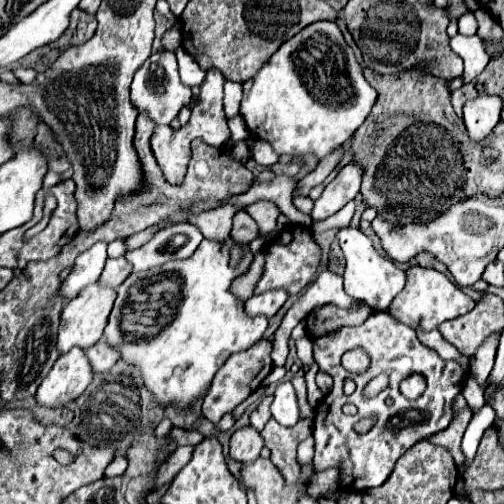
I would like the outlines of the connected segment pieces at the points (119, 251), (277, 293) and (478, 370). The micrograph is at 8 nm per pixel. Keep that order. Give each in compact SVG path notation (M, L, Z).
M125 238L116 239L108 245L108 258L118 258L127 251L125 247Z
M272 289L268 293L252 295L246 301L246 313L248 315L266 315L266 317L272 317L286 303L286 299L288 299L288 293L284 293L284 289Z
M488 337L474 353L474 363L470 363L470 371L472 375L478 379L478 383L484 383L494 367L494 355L496 355L496 347L498 347L498 339Z

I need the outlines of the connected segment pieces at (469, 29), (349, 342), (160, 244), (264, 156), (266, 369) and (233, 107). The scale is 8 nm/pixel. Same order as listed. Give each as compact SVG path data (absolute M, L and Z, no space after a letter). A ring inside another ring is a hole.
M468 12L458 19L458 33L465 36L475 35L478 29L478 22L474 13Z
M374 311L372 319L368 319L368 321L362 323L360 327L344 327L344 329L340 329L338 333L334 333L334 335L330 335L330 337L326 335L326 337L322 337L322 339L316 339L316 341L314 341L314 359L316 359L316 363L318 363L320 369L322 369L322 359L338 359L338 365L340 365L338 371L344 371L344 373L338 373L338 371L328 373L328 375L332 375L332 379L334 379L334 387L332 387L332 391L324 397L324 401L320 403L320 407L316 409L316 417L314 417L314 421L316 421L316 427L314 427L314 439L316 439L314 467L316 467L316 471L328 469L328 467L336 467L336 465L342 467L342 477L340 477L342 489L358 489L358 491L364 491L364 489L370 489L370 487L380 487L380 485L390 477L390 473L392 473L396 461L398 461L414 443L424 441L424 439L432 437L432 433L440 433L442 429L446 429L446 427L450 425L450 421L454 419L454 399L456 399L456 395L460 393L462 381L464 381L464 375L466 375L464 369L462 369L456 361L444 361L444 359L440 359L440 355L438 355L434 349L428 349L428 347L424 347L424 345L418 341L418 337L416 337L416 333L414 333L412 327L400 325L394 317L390 317L390 315L384 313L384 311ZM354 347L366 349L366 351L370 353L370 359L372 359L372 365L370 365L368 373L360 375L360 393L358 393L358 375L348 373L348 371L340 365L342 353L346 353L346 351L350 351L350 349L354 349ZM380 371L382 371L382 373L388 373L390 385L388 385L384 391L380 391L380 395L376 395L376 397L370 397L370 399L364 397L364 395L362 395L364 387L368 385L370 379L374 379L376 375L380 375ZM412 373L420 373L420 375L424 375L424 379L426 379L426 391L424 391L424 393L420 395L420 399L416 399L416 401L408 401L408 399L398 391L400 381L402 381L404 377L412 375ZM344 379L352 379L352 381L356 383L356 391L354 391L350 397L346 397L346 395L342 393L342 383L344 383ZM388 397L392 399L392 405L390 405L390 407L386 405L386 399L388 399ZM344 403L354 403L354 405L358 405L358 413L356 413L356 415L344 415L344 413L342 413L342 405L344 405ZM370 415L374 415L374 417L378 419L376 425L374 425L368 433L358 435L358 433L354 431L354 423L360 421L360 419L364 419L364 417L370 417Z
M178 223L174 227L158 231L140 249L128 251L126 259L134 265L134 271L148 271L164 265L166 261L190 257L202 243L202 233L190 223Z
M256 139L254 141L252 152L252 158L263 167L269 167L277 163L280 158L280 156L274 152L271 145L261 139Z
M260 339L258 343L254 343L248 351L244 353L236 353L232 357L228 357L228 361L218 369L204 401L202 401L202 415L210 421L210 423L218 423L226 413L232 413L236 405L240 405L246 397L250 397L262 383L262 379L272 371L272 359L270 359L270 351L272 351L272 343L266 339Z
M226 81L224 83L224 111L228 117L238 115L242 101L242 85L236 81Z

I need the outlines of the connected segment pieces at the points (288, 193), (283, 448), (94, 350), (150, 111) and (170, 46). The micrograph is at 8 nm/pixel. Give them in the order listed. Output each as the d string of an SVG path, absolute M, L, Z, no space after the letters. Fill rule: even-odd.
M278 175L272 181L254 181L252 187L244 195L230 197L224 203L232 203L232 205L238 205L238 207L244 207L244 205L256 203L260 199L270 199L270 201L274 201L280 207L282 214L286 215L291 223L308 227L312 224L310 216L299 211L292 203L292 195L296 191L296 185L298 185L296 179Z
M270 419L260 435L264 439L264 447L270 449L272 463L282 471L286 483L296 483L300 479L296 447L300 441L312 435L312 421L302 419L294 427L282 427L278 421Z
M100 339L96 345L88 347L86 355L90 359L94 373L104 373L106 369L112 369L112 365L120 357L120 353L116 353L116 349L112 349L112 345L108 345L104 339Z
M150 57L136 71L130 85L130 97L138 113L146 113L156 125L170 125L180 109L190 105L192 89L180 81L178 69L174 69L174 65L160 65L158 59ZM152 65L164 69L166 79L162 83L156 83L156 77L152 75ZM148 85L158 85L158 89L148 89Z
M172 27L172 29L164 35L164 39L162 39L164 49L168 49L168 51L178 49L178 47L180 47L180 41L182 41L182 37L180 37L180 29L176 29L176 27Z

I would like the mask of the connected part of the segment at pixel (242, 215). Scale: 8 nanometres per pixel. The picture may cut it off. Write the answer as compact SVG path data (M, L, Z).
M238 211L238 215L234 217L234 225L232 225L232 233L230 235L232 235L234 241L250 243L260 233L258 233L258 227L256 227L256 221L252 217L248 217L246 211Z

